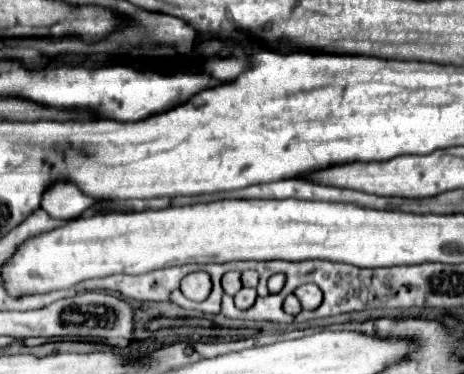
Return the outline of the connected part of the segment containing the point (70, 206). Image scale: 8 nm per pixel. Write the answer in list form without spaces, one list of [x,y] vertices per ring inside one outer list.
[[[55,184],[53,188],[49,188],[49,194],[43,194],[41,208],[51,218],[71,220],[71,218],[79,218],[93,204],[95,200],[83,196],[79,188],[73,188],[73,184]]]

